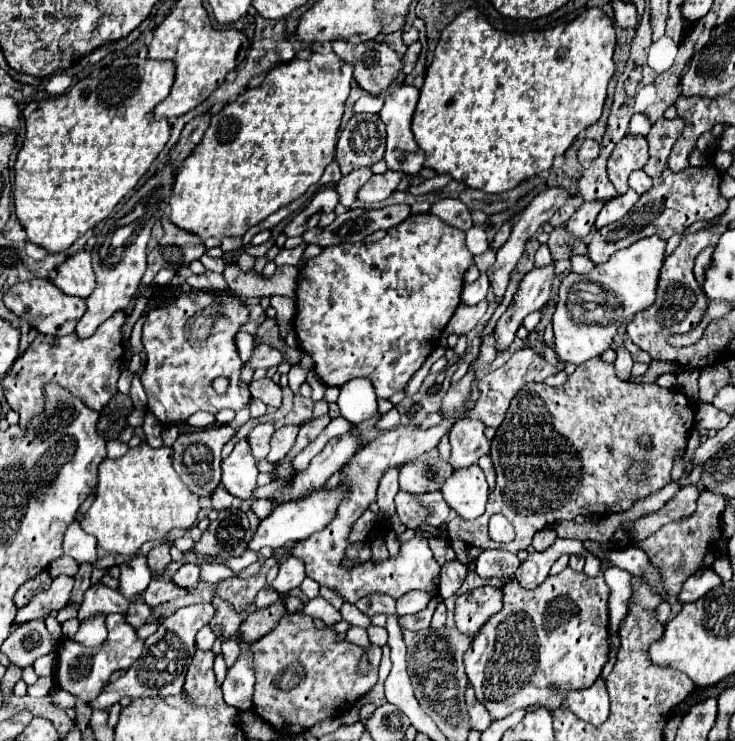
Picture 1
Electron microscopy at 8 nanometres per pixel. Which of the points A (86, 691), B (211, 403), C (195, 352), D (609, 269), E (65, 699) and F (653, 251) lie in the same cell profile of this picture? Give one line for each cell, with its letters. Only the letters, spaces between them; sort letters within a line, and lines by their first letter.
A
B C
D F
E

